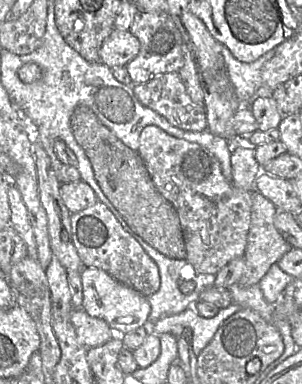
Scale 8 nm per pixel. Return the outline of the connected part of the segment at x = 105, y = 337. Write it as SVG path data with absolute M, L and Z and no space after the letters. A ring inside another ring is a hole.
M73 309L71 322L78 340L87 348L102 346L118 335L106 321L92 317L82 309Z

